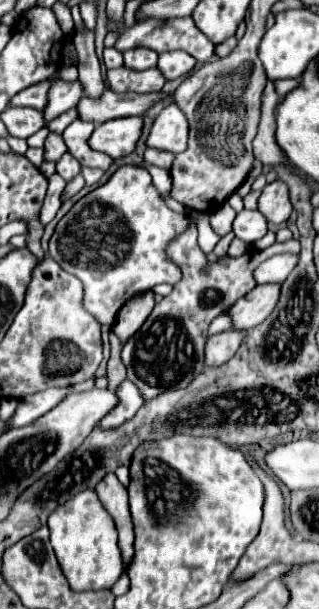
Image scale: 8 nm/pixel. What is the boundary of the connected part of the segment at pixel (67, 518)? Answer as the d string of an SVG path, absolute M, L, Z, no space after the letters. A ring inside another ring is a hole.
M84 490L58 506L48 518L48 528L60 570L74 592L112 588L112 584L122 576L124 564L118 548L116 526L94 490Z

